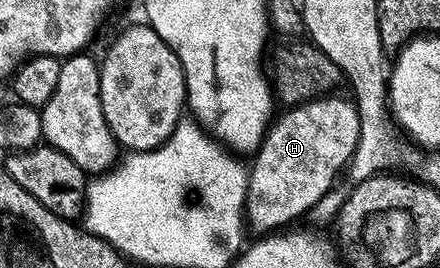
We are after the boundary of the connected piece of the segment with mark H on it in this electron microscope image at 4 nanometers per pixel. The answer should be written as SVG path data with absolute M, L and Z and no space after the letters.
M322 94L315 96L314 99L307 100L303 103L297 103L294 107L288 107L283 110L283 113L276 115L274 119L270 121L269 127L263 134L263 141L259 143L257 151L254 153L253 159L250 161L249 171L247 173L247 202L245 205L245 220L255 234L270 234L276 230L284 229L294 216L303 216L310 210L314 204L319 204L323 200L323 195L330 190L335 184L335 179L339 176L339 171L343 167L352 163L355 155L355 147L359 141L359 110L355 107L354 99L348 98L346 95L337 96L338 94Z

